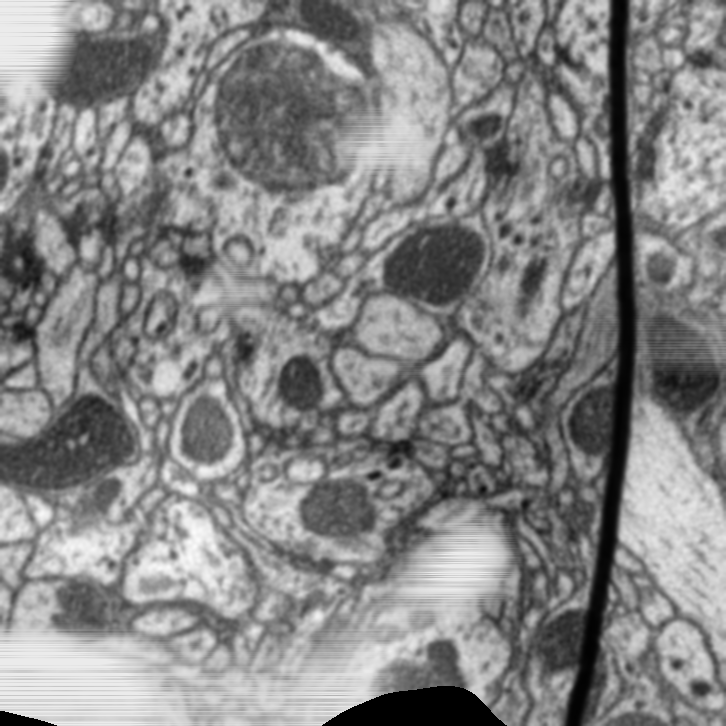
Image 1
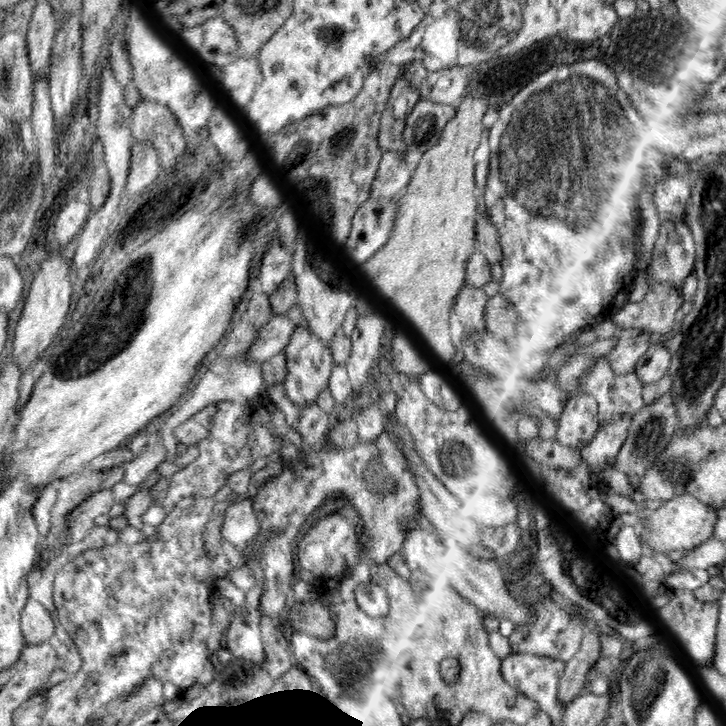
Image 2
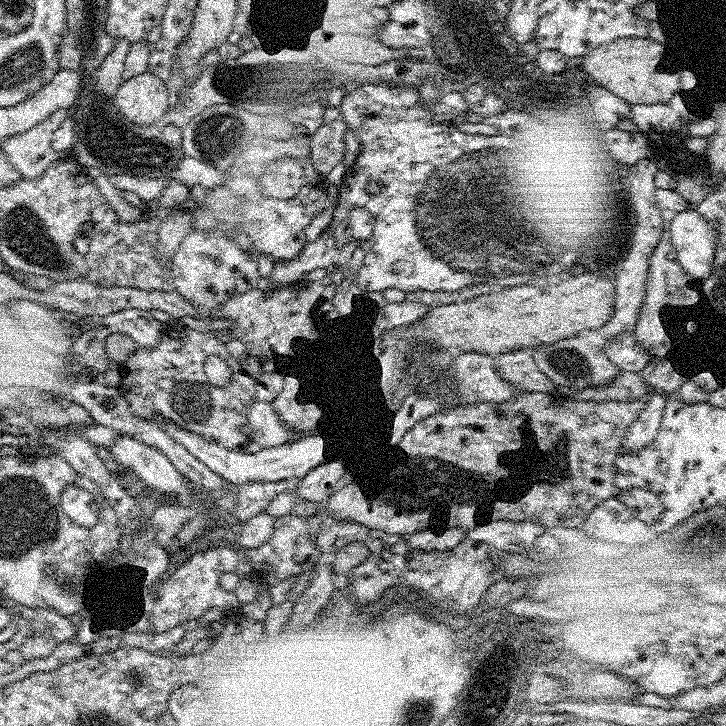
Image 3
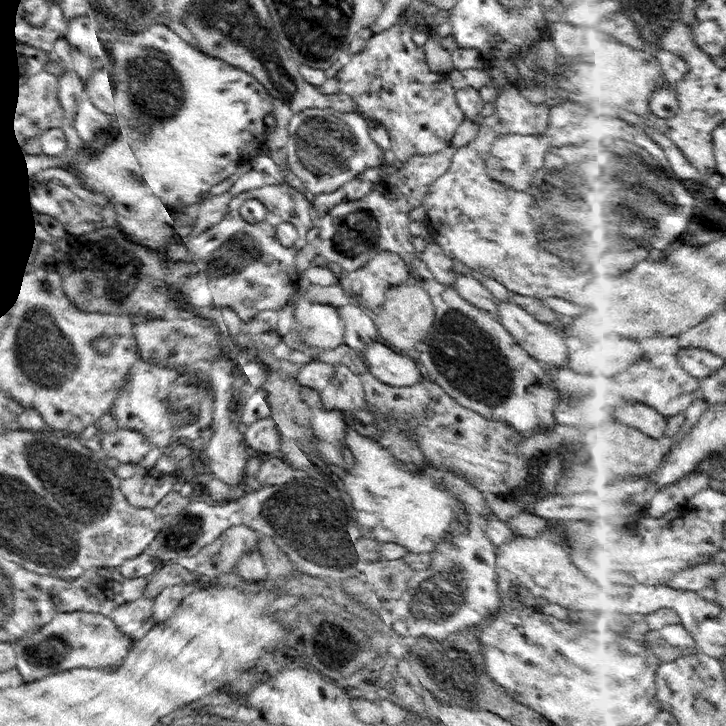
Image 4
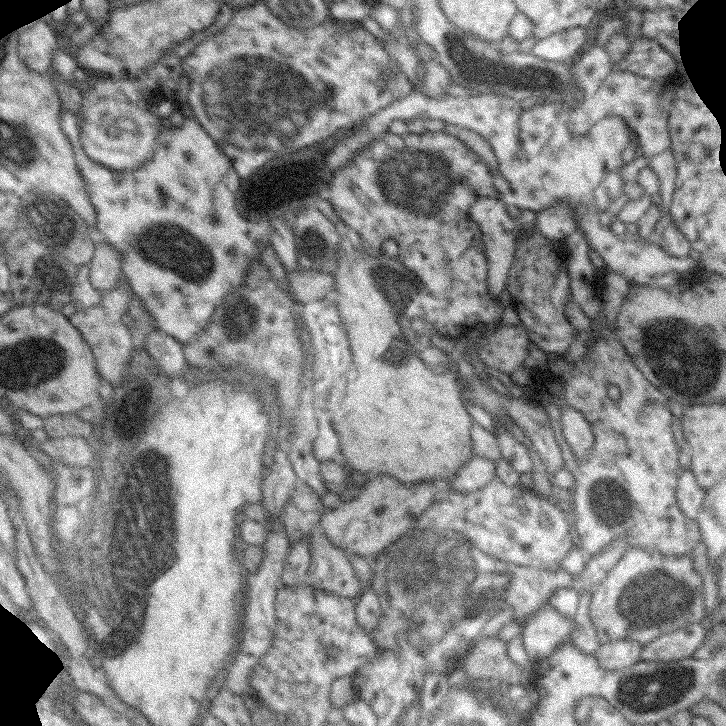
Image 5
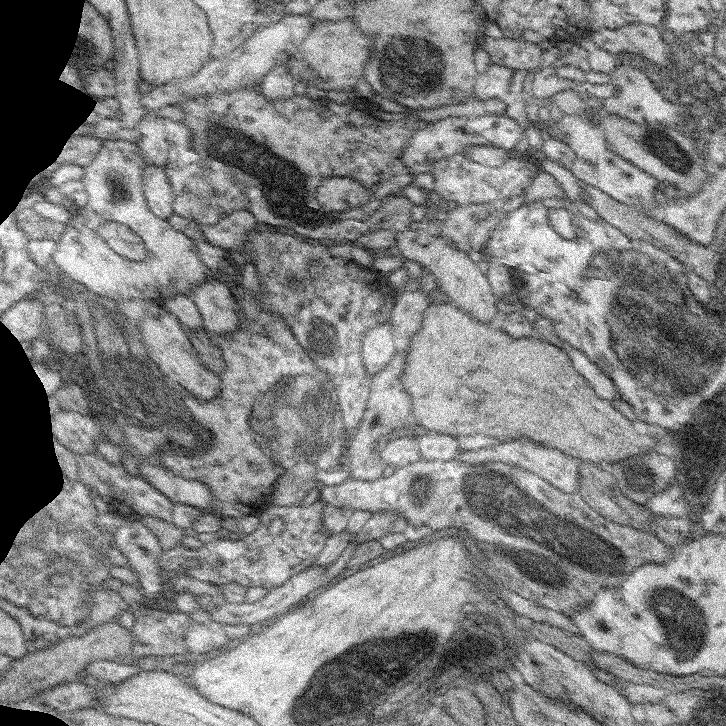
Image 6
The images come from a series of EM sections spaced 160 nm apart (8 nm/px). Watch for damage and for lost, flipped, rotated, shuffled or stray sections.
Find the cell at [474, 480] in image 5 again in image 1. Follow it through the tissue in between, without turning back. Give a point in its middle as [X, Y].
[396, 414]

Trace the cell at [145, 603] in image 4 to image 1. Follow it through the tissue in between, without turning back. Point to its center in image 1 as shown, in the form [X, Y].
[656, 609]

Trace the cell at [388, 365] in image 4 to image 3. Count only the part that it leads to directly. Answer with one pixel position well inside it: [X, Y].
[293, 461]

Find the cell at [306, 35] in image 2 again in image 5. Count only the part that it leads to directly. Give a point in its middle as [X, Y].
[183, 240]

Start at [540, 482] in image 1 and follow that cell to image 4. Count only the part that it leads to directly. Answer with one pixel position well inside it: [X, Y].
[262, 436]

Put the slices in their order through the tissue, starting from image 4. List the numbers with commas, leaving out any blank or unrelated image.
4, 1, 3, 2, 6, 5

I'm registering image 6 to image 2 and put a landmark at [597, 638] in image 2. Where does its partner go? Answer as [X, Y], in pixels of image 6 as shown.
[151, 117]

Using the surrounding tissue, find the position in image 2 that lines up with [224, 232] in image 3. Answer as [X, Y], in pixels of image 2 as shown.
[560, 460]

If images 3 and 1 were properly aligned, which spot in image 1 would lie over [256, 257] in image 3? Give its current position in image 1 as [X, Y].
[207, 381]

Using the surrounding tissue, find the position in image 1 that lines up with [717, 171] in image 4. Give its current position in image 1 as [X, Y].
[255, 1]

